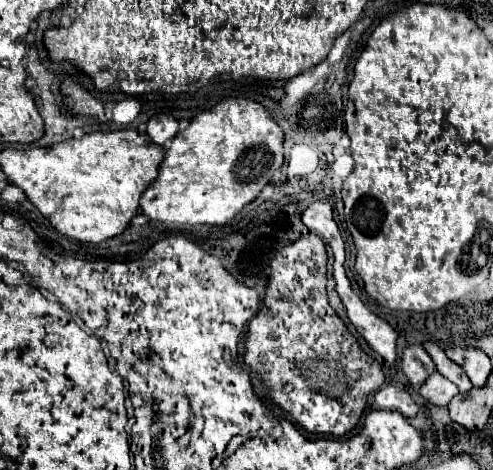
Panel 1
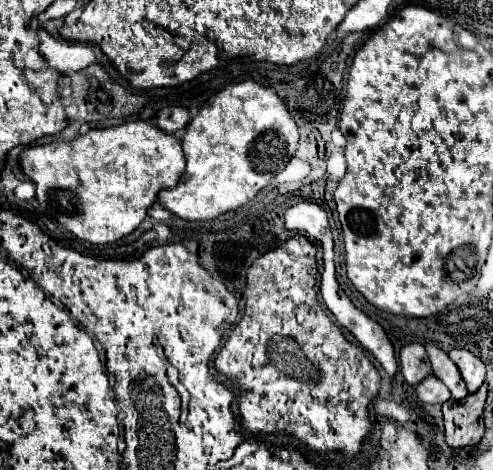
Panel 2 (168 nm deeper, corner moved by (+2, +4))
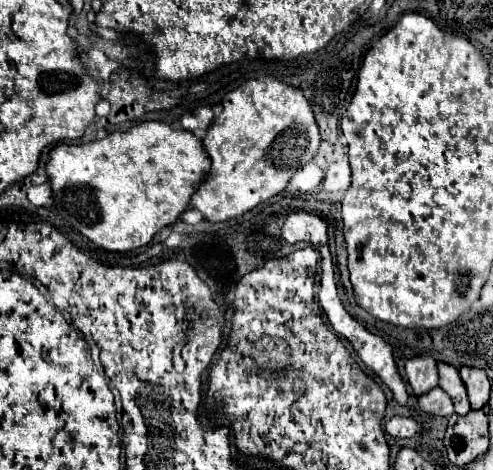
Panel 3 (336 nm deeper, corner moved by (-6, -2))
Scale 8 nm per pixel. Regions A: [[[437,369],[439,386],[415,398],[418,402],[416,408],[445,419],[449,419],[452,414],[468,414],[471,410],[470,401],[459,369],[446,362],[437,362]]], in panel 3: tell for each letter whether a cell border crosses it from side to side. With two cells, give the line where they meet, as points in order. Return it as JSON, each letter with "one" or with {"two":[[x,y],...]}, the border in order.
{"A":{"two":[[439,384],[439,387],[451,400],[455,413]]}}

